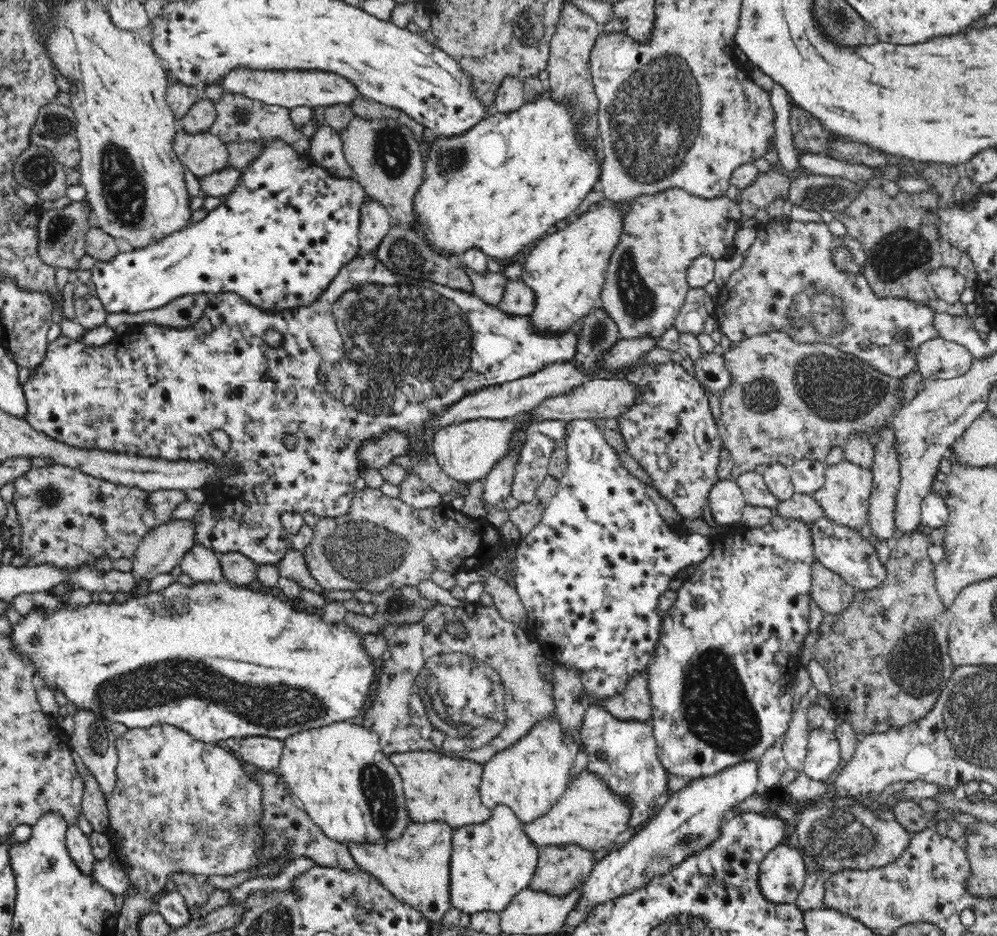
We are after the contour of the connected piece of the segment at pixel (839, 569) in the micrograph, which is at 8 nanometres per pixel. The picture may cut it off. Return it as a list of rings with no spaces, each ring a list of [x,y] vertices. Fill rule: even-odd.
[[[826,517],[808,522],[812,533],[812,546],[817,563],[839,574],[848,584],[856,589],[870,590],[880,586],[887,577],[887,571],[880,563],[874,543],[864,540],[859,531],[838,525]]]

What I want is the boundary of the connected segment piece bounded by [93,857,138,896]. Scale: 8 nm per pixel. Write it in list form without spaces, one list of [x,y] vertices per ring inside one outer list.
[[[109,857],[104,860],[96,860],[93,878],[96,883],[100,883],[114,895],[130,896],[138,892],[131,884],[127,872],[124,869],[118,869]]]

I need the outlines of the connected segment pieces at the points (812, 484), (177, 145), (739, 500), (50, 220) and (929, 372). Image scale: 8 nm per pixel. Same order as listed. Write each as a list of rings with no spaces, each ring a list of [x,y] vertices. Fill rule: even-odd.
[[[798,460],[789,466],[791,482],[795,493],[813,495],[826,482],[826,465],[814,460]]]
[[[179,129],[173,147],[180,162],[198,179],[229,166],[227,143],[210,132],[186,133]]]
[[[730,478],[718,480],[710,490],[708,506],[718,524],[733,525],[741,522],[743,508],[747,505],[742,490]]]
[[[86,198],[81,201],[71,202],[68,206],[64,206],[64,208],[61,209],[48,209],[41,207],[40,224],[38,224],[38,238],[40,239],[38,252],[41,259],[48,266],[53,266],[56,269],[67,268],[70,271],[72,270],[72,272],[74,272],[72,278],[75,278],[75,274],[80,270],[78,263],[80,262],[80,259],[87,254],[85,238],[87,230],[90,228],[89,216],[91,214],[92,208]]]
[[[942,337],[920,344],[916,354],[916,370],[925,382],[962,376],[975,359],[964,345]]]

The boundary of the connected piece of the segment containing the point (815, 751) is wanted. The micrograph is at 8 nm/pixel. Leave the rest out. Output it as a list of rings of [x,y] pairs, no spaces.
[[[828,729],[809,731],[809,743],[802,768],[812,780],[824,782],[842,762],[838,740]]]

